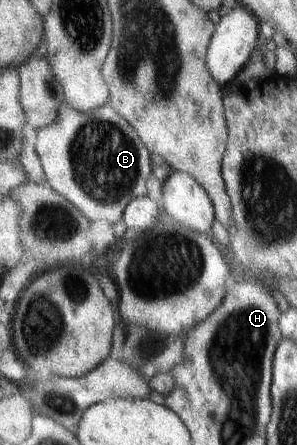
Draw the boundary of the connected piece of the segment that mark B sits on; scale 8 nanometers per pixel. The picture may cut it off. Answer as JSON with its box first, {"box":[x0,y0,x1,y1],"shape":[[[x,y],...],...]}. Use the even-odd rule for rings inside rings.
{"box":[37,102,155,223],"shape":[[[63,102],[59,119],[53,125],[38,130],[37,151],[51,185],[93,221],[113,219],[113,223],[119,223],[124,220],[127,208],[135,199],[149,195],[147,181],[155,172],[151,151],[135,127],[131,127],[131,123],[121,117],[111,105],[85,113],[79,111],[73,103]]]}

